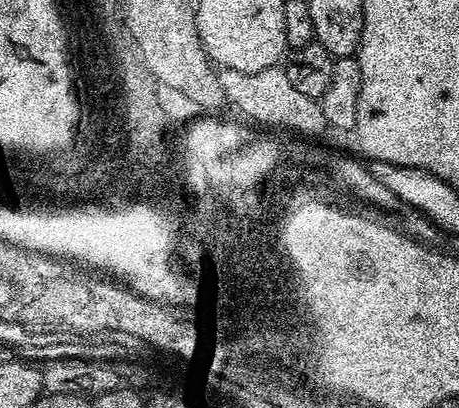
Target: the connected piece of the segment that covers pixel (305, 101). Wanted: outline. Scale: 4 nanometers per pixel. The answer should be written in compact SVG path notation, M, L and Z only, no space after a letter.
M276 65L269 69L261 69L257 73L241 73L226 69L218 72L219 88L223 90L224 100L232 103L240 116L262 125L264 128L283 128L292 131L296 136L319 135L323 130L328 130L325 113L322 112L320 100L305 97L289 81L286 70Z

